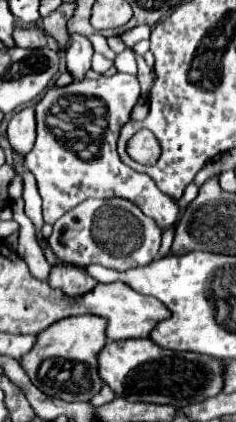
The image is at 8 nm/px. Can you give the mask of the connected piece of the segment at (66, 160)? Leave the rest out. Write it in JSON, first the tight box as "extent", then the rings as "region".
{"extent":[25,74,179,228],"region":[[[129,74],[111,78],[81,78],[69,86],[53,86],[35,106],[37,142],[25,156],[25,168],[35,176],[43,200],[43,218],[47,224],[57,222],[65,212],[87,198],[125,198],[153,218],[159,228],[177,222],[179,204],[175,198],[161,194],[153,178],[125,166],[117,154],[119,130],[131,118],[131,110],[139,100],[139,82]]]}

